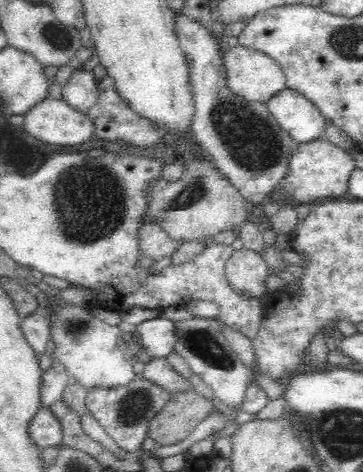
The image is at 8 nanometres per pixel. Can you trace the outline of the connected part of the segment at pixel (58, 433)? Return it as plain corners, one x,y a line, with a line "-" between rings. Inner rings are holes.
42,406
37,415
31,419
29,434
33,442
43,449
44,447
57,446
62,443
63,428
59,418
53,415
50,407

